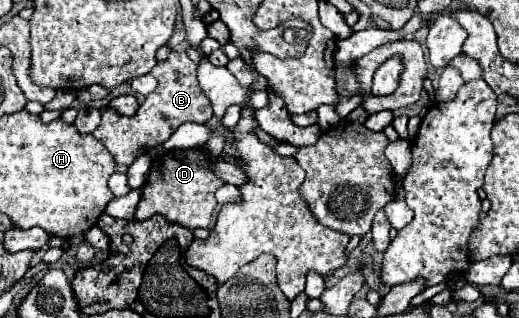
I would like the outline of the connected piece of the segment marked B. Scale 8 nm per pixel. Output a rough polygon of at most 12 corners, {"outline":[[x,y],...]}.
{"outline":[[187,52],[151,70],[159,82],[135,116],[101,112],[93,136],[117,164],[163,144],[211,102]]}

